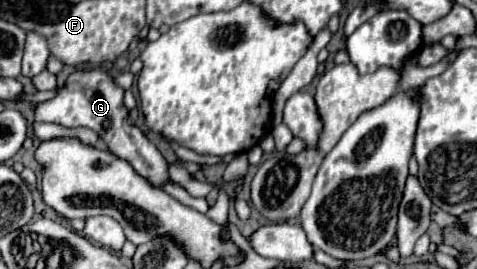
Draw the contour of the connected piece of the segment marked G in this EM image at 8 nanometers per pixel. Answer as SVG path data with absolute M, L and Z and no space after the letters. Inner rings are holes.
M87 65L83 69L73 71L67 77L65 85L57 89L57 95L53 99L35 103L35 121L57 123L63 127L89 127L97 131L101 139L109 145L111 153L127 159L133 165L133 169L139 175L147 177L153 185L161 185L161 181L167 179L167 161L137 127L129 125L129 111L123 105L123 95L125 89L115 85L113 75L107 69Z

